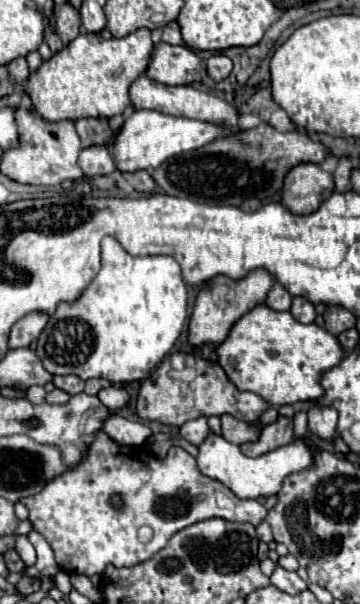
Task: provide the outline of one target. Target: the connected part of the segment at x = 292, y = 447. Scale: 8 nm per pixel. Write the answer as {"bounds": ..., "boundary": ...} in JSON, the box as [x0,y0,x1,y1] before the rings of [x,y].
{"bounds":[197,433,321,499],"boundary":[[[209,433],[209,437],[199,445],[199,455],[197,455],[197,469],[201,475],[215,479],[223,483],[227,489],[235,493],[239,499],[257,499],[257,497],[269,497],[281,491],[285,477],[291,473],[299,473],[305,469],[315,467],[315,457],[321,453],[319,447],[313,447],[305,441],[305,437],[295,437],[291,443],[281,445],[273,451],[267,451],[259,457],[249,457],[241,453],[239,445],[233,445],[225,441],[221,435]]]}

